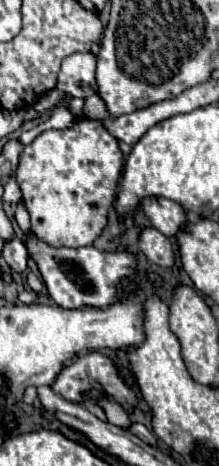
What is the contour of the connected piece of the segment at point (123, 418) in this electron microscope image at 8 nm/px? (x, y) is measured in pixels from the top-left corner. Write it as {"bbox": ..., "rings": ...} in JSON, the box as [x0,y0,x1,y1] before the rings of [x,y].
{"bbox":[100,400,132,430],"rings":[[[100,400],[100,406],[104,408],[110,424],[114,424],[114,426],[118,426],[118,428],[124,428],[124,430],[128,430],[128,428],[132,426],[132,420],[130,420],[130,416],[122,410],[122,406],[118,406],[118,404],[114,404],[114,402],[108,402],[108,400]]]}

